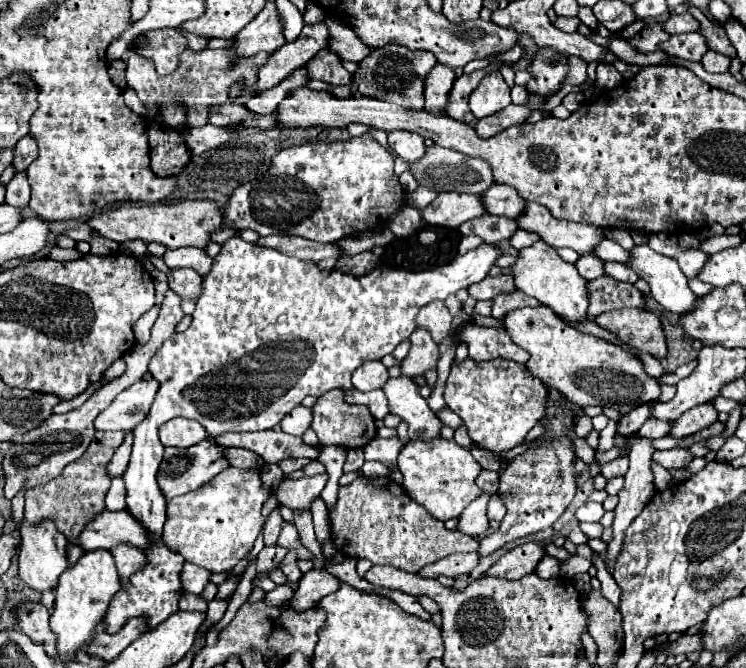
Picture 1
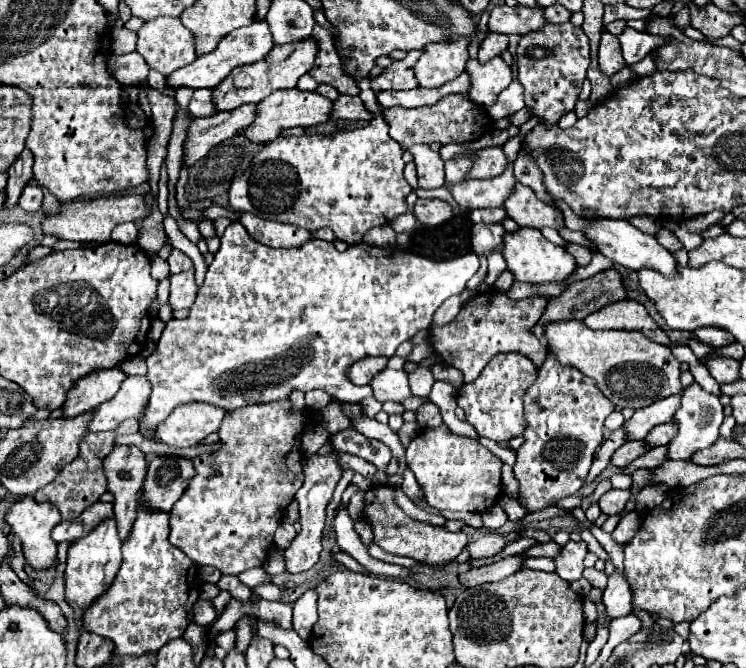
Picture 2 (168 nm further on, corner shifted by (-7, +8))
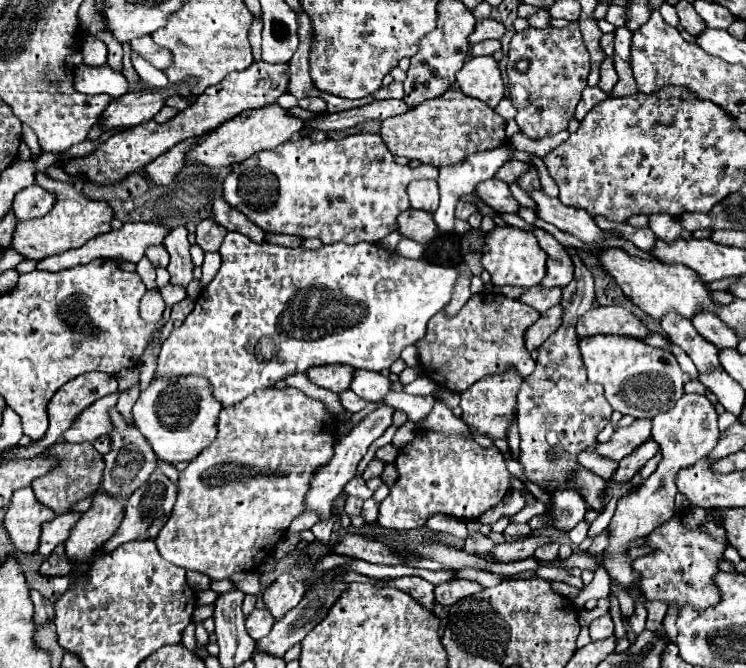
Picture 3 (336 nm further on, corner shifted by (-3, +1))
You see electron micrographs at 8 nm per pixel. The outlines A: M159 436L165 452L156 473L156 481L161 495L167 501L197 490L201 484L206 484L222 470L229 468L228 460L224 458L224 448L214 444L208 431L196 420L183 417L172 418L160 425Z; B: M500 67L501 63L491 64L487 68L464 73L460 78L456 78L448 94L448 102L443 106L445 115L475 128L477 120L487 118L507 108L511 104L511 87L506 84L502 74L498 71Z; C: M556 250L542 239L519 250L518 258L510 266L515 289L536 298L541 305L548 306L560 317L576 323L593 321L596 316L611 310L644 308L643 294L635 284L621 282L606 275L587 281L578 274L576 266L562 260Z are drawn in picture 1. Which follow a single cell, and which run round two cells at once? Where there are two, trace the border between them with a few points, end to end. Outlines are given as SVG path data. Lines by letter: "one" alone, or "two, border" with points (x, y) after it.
A: two, border (209, 438), (182, 449), (171, 446), (165, 447)
B: two, border (497, 70), (491, 70), (476, 85), (468, 98), (469, 110), (477, 119)
C: two, border (587, 281), (588, 304), (586, 317), (588, 320)

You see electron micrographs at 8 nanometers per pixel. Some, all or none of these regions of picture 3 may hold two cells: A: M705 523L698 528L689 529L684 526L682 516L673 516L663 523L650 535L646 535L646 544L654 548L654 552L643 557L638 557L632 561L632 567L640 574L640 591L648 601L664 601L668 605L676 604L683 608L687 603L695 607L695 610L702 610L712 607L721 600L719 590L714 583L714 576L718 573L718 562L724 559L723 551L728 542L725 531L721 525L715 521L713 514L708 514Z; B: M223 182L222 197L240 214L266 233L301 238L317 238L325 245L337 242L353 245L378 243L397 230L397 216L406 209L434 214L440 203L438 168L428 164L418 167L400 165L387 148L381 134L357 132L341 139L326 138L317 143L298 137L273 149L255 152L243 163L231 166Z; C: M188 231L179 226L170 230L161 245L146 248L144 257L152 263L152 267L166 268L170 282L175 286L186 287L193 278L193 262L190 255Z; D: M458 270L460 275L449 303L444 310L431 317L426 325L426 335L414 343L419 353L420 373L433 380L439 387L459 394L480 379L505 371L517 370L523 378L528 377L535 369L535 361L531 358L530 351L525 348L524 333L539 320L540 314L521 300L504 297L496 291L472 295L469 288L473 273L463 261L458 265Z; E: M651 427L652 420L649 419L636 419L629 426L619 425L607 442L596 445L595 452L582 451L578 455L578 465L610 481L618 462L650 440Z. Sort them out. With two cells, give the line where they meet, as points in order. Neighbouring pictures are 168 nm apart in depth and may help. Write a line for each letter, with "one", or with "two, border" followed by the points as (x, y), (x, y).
A: one
B: two, border (437, 182), (431, 178), (414, 179), (406, 187), (410, 207)
C: two, border (162, 243), (162, 246), (169, 255), (166, 267)
D: two, border (471, 293), (462, 307), (454, 314), (448, 315), (444, 309)
E: two, border (594, 452), (606, 457), (617, 462)

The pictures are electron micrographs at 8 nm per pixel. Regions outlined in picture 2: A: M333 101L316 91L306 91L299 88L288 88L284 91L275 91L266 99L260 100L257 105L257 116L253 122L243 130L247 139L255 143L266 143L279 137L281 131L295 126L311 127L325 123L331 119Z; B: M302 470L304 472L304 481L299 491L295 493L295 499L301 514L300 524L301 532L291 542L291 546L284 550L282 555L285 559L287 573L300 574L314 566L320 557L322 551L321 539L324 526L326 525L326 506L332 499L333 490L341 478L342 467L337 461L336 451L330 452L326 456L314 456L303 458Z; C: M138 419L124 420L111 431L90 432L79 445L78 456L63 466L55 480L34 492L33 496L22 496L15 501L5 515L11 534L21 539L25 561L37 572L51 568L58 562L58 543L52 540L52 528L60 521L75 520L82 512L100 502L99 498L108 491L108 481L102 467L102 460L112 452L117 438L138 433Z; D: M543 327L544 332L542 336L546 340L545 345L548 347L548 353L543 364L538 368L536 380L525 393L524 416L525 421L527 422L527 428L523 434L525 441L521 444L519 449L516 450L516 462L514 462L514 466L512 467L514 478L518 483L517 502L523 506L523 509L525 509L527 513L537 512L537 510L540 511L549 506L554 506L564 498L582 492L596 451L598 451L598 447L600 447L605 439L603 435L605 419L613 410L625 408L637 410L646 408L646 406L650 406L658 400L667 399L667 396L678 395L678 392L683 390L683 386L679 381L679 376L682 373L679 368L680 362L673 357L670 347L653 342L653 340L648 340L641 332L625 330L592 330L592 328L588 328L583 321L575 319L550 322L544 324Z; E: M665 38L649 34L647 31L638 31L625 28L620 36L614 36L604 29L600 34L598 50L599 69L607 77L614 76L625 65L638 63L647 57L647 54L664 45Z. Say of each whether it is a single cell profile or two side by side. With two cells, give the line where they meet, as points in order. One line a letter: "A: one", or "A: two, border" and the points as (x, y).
A: one
B: one
C: two, border (33, 496), (38, 502), (48, 501), (51, 503), (58, 510), (62, 520)
D: two, border (548, 353), (560, 363), (573, 365), (590, 377), (596, 387), (616, 408)
E: two, border (618, 36), (619, 47), (626, 64)

